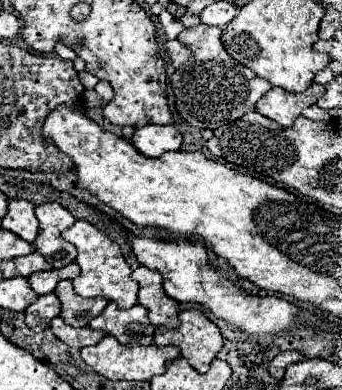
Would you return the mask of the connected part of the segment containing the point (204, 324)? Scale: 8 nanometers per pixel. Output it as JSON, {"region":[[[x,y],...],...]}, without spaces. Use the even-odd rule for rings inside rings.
{"region":[[[198,308],[184,310],[180,312],[178,318],[180,318],[178,328],[166,328],[166,326],[156,328],[154,344],[178,346],[180,354],[190,362],[190,366],[200,374],[204,374],[222,348],[220,330]]]}

